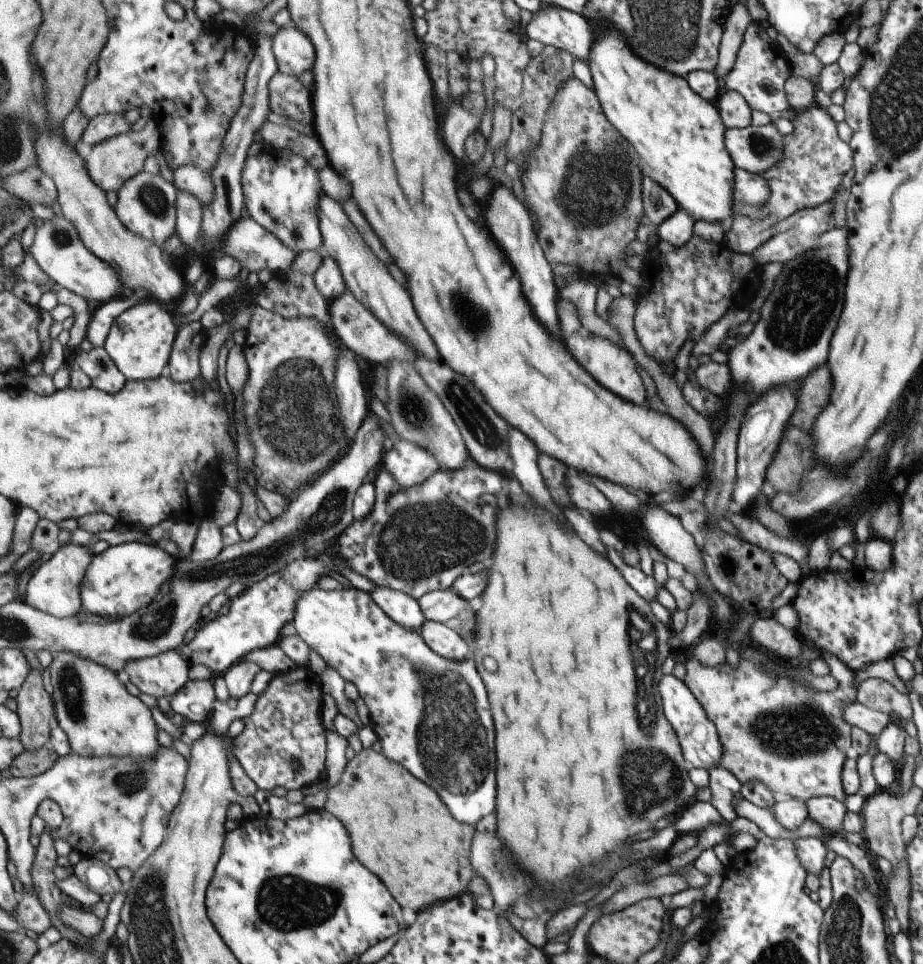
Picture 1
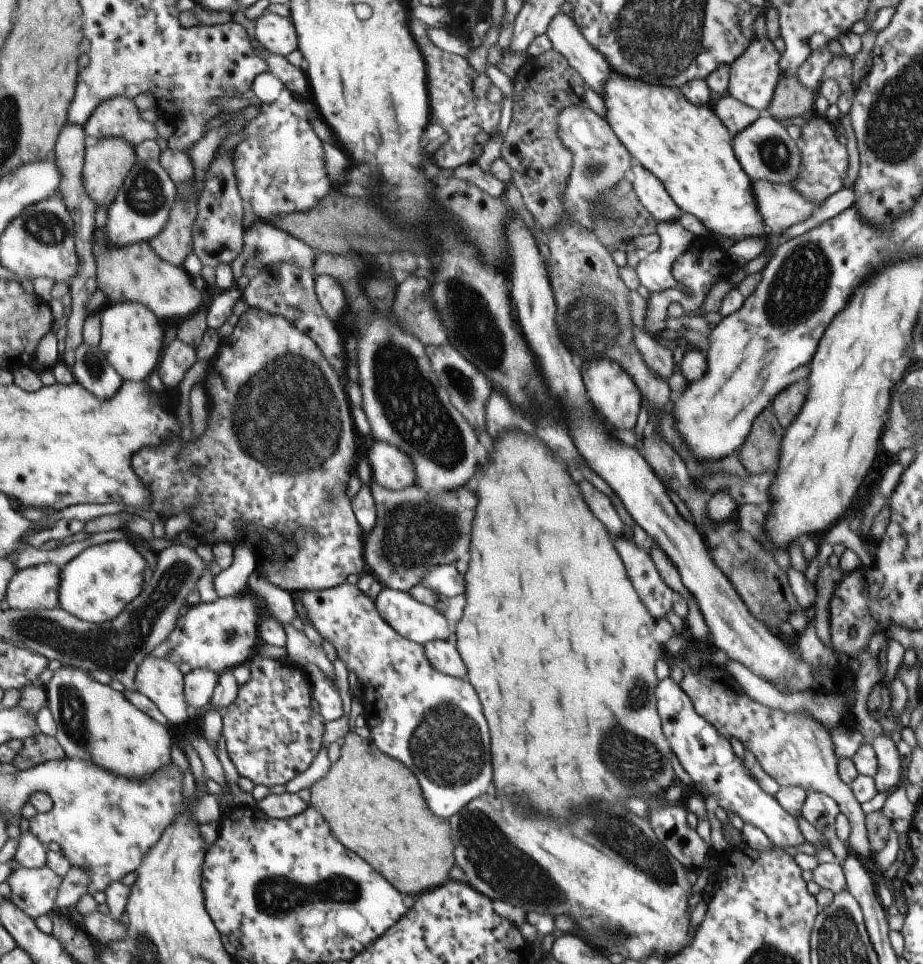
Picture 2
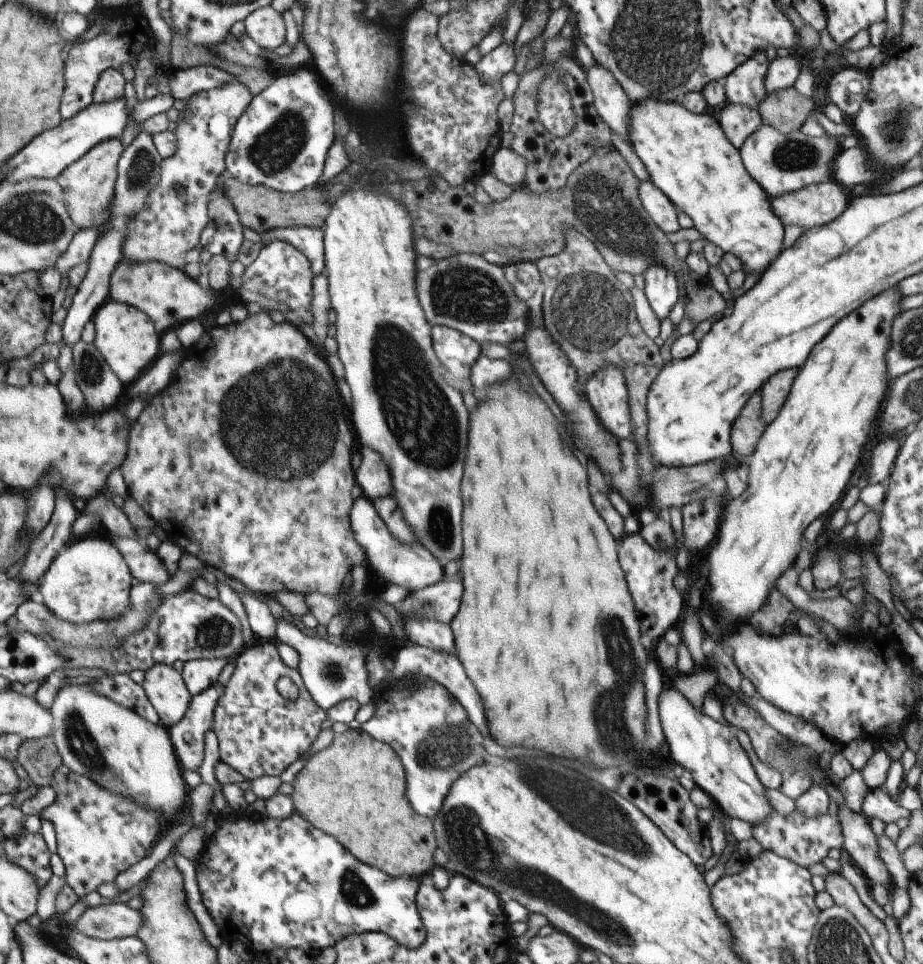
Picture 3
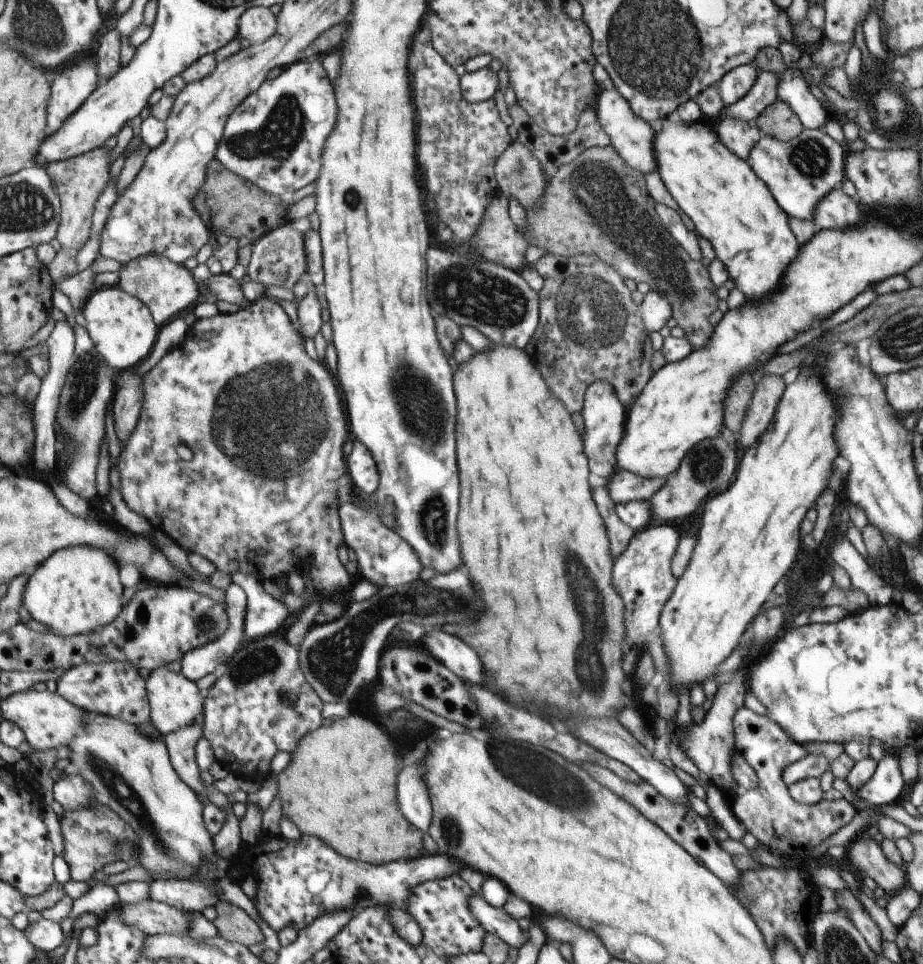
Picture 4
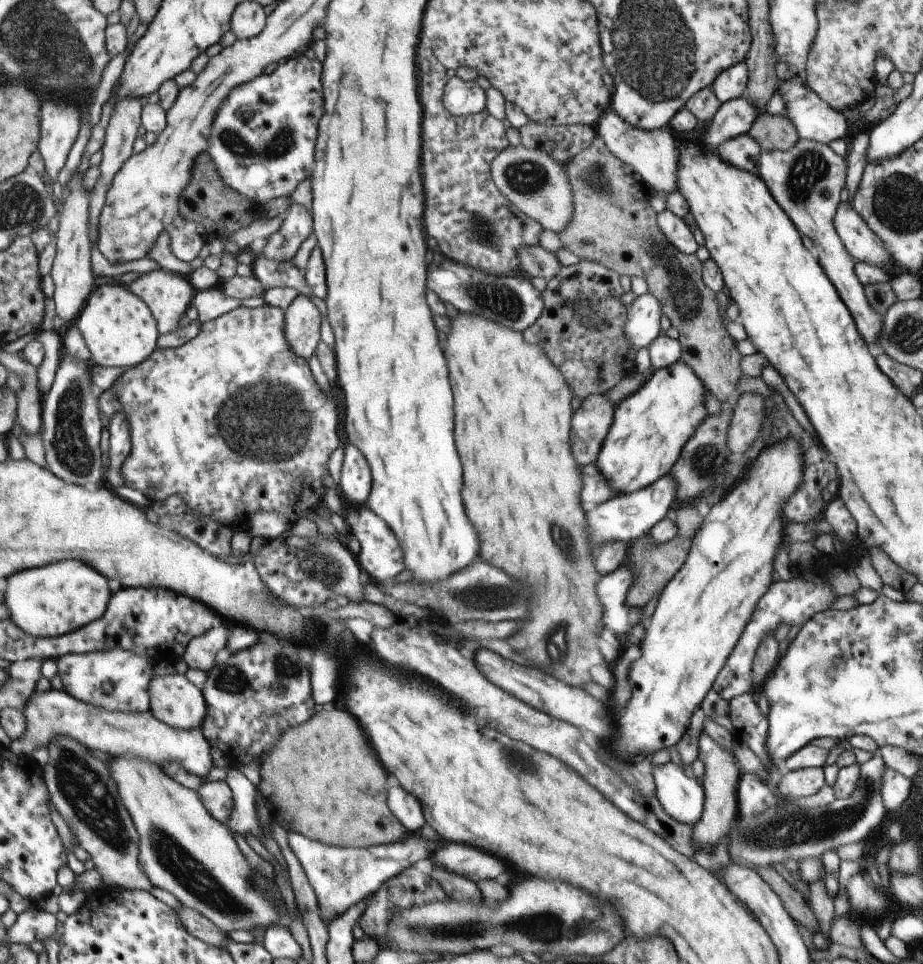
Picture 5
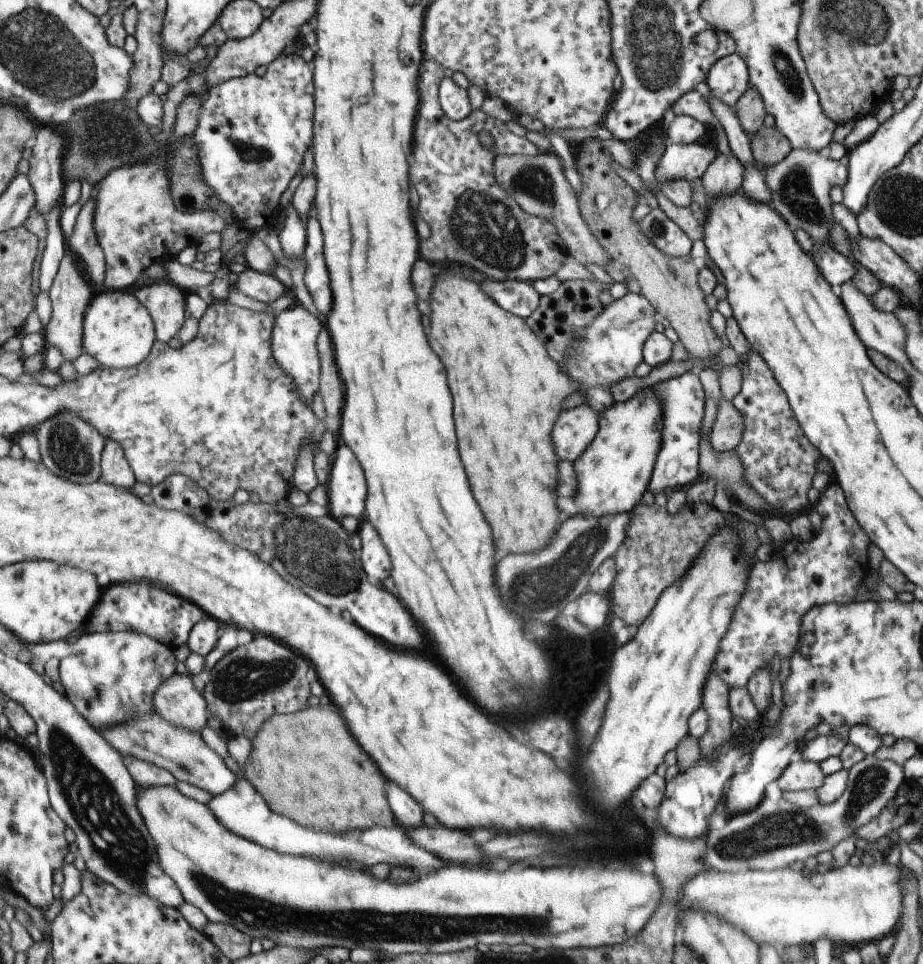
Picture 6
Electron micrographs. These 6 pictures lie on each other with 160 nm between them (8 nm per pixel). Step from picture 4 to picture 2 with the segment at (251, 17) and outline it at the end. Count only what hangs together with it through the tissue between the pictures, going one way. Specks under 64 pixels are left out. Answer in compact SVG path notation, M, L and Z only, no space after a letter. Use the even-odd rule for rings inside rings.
M265 10L257 18L254 34L268 53L280 54L284 57L299 50L297 28L291 18L285 18Z

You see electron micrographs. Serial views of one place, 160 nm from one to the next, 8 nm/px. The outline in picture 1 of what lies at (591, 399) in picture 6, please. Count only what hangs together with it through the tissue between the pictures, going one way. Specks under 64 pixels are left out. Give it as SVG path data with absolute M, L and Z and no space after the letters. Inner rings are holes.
M677 206L658 224L656 237L658 240L667 241L671 246L679 247L692 235L691 228L693 228L693 218Z

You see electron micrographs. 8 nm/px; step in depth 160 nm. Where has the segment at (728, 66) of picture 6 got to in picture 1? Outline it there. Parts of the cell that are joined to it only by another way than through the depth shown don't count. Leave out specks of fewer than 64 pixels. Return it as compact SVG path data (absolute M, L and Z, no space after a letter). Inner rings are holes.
M751 20L743 31L734 66L724 76L725 88L739 93L751 110L765 112L765 116L772 121L775 116L781 116L781 110L789 107L784 93L784 82L789 75L790 66L782 49L776 42L768 40L760 26Z

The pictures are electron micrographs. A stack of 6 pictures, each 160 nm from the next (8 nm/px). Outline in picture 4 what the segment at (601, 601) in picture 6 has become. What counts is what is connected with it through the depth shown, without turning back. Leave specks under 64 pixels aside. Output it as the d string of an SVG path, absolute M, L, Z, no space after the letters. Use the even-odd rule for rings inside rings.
M670 523L645 526L632 534L625 550L612 562L611 586L617 594L621 594L627 632L625 642L629 644L629 648L639 648L649 640L649 636L659 634L660 612L676 585L669 563L679 542L679 535L679 530Z

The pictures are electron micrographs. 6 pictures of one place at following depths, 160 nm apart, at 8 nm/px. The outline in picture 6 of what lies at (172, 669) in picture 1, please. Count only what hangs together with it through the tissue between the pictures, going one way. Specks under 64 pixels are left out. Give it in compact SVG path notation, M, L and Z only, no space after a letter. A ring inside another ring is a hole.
M173 675L160 686L154 703L157 714L179 728L200 733L210 723L208 700L195 688L190 675Z

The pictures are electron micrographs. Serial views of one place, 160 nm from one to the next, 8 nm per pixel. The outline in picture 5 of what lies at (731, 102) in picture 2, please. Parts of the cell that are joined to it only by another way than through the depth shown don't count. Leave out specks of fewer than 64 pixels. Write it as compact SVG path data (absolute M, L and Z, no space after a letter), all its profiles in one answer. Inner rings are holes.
M748 133L728 138L716 148L721 160L754 175L757 175L757 159L761 151L762 148Z

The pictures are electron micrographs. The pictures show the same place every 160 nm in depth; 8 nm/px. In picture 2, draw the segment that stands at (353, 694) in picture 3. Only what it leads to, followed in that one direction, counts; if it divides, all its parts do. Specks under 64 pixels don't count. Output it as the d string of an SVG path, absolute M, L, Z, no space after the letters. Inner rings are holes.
M315 665L304 668L310 680L312 695L319 704L320 714L326 720L339 720L345 716L343 700L339 694L339 688L333 682L325 678L325 674Z

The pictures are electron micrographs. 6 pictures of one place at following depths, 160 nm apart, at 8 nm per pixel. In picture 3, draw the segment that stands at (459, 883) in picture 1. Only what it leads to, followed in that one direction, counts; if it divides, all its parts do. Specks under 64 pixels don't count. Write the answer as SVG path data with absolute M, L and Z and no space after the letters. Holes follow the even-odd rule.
M347 729L343 734L337 735L329 748L319 750L319 752L309 757L306 762L300 765L297 778L295 778L291 784L293 792L290 795L291 798L293 798L295 812L299 812L299 814L301 814L305 820L311 822L311 825L315 826L315 828L319 828L322 832L335 837L353 856L357 856L358 860L365 860L366 864L371 862L373 866L377 866L377 868L387 872L390 876L415 876L418 879L425 874L429 875L429 872L436 867L433 856L435 856L435 850L437 850L439 846L437 846L437 838L435 838L433 820L427 818L427 816L421 816L419 812L415 812L415 810L411 808L411 804L409 804L409 800L407 800L407 776L405 776L405 768L403 768L401 758L395 754L395 750L393 750L391 746L387 746L387 744L383 744L381 740L373 738L373 736L368 734L364 729Z

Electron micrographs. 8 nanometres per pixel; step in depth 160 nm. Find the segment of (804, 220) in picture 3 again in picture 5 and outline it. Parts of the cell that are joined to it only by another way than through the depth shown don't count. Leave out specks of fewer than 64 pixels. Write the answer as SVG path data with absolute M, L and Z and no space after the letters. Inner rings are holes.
M841 201L837 205L832 223L853 264L867 263L881 268L887 264L890 254L886 251L883 242L872 230L869 230L865 221L847 201Z

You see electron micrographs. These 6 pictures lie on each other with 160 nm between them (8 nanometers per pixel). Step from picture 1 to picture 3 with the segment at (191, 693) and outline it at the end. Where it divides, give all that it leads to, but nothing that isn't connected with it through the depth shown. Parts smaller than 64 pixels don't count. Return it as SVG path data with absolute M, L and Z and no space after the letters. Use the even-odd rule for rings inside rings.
M201 658L188 661L183 666L182 675L191 693L195 696L212 688L229 662L229 658Z

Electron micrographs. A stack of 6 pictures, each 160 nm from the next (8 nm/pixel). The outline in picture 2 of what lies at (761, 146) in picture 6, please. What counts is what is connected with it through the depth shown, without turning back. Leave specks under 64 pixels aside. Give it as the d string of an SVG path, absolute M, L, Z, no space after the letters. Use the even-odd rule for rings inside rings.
M780 75L776 82L771 102L764 110L777 122L782 118L793 118L809 112L816 93L806 89L796 75Z

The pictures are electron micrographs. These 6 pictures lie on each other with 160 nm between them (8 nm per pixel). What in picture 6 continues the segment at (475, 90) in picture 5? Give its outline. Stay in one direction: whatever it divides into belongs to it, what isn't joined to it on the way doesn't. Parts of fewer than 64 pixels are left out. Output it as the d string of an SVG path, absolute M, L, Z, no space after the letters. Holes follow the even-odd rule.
M445 77L441 83L440 101L445 114L454 121L467 118L474 110L468 89L459 86L452 77Z

